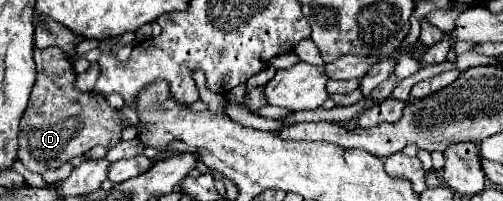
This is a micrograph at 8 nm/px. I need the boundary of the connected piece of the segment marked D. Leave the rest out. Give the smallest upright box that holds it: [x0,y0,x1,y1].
[19,47,127,173]

